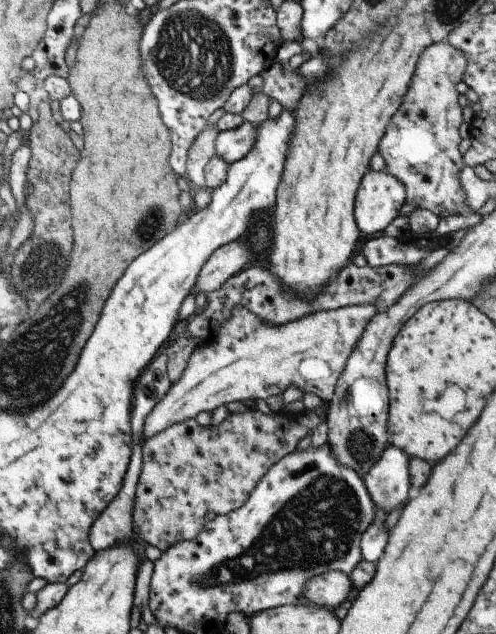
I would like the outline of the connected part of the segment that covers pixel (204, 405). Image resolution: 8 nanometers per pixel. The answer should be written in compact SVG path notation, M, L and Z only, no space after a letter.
M371 304L349 305L331 310L318 310L279 326L269 326L261 322L261 318L251 314L245 306L233 307L229 318L217 328L217 334L193 350L177 382L170 383L165 396L151 408L149 414L146 414L141 430L141 444L145 442L145 438L159 434L172 424L194 419L199 412L209 412L217 406L226 406L235 401L244 403L257 398L279 396L289 386L295 386L303 393L312 392L322 401L331 400L335 383L345 368L349 354L357 346L357 340L361 338L365 325L375 314L376 307Z

